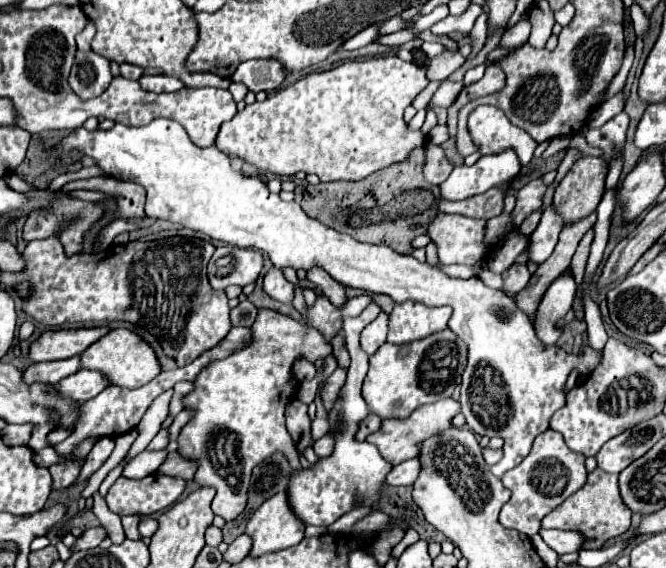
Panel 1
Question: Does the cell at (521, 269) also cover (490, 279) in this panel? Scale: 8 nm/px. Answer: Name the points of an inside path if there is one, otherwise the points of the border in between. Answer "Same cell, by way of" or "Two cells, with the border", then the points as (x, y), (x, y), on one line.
Two cells, with the border (503, 275), (504, 284), (502, 284), (502, 288), (504, 288), (506, 292), (516, 293)

